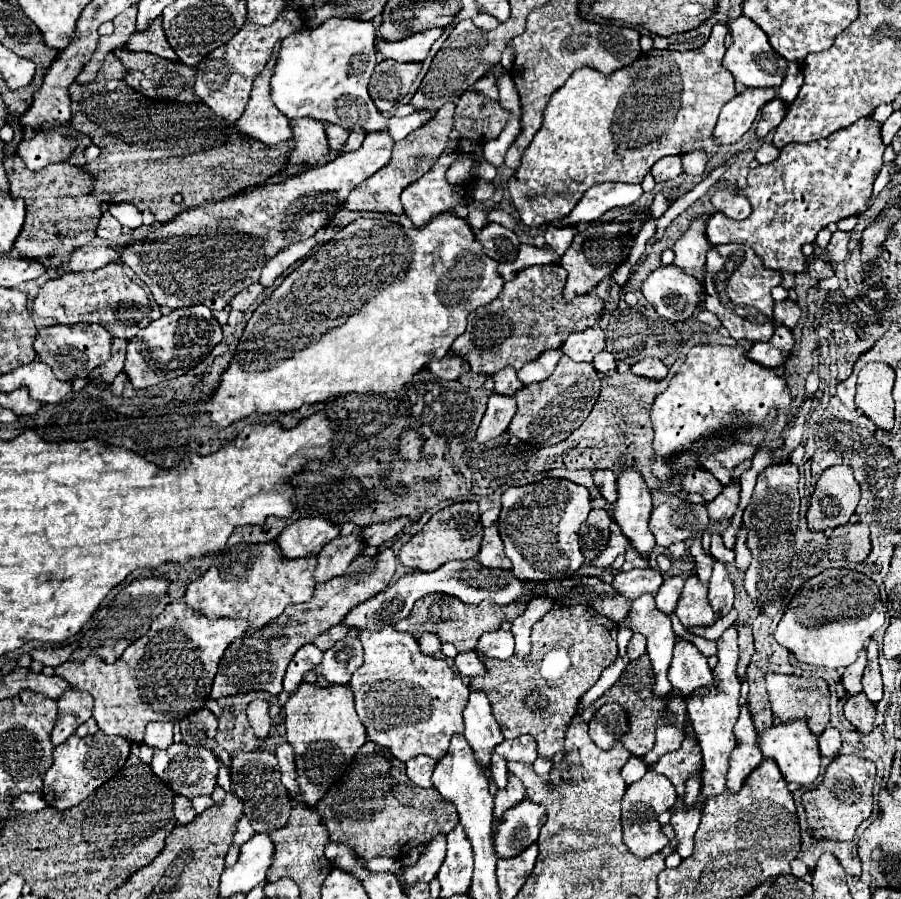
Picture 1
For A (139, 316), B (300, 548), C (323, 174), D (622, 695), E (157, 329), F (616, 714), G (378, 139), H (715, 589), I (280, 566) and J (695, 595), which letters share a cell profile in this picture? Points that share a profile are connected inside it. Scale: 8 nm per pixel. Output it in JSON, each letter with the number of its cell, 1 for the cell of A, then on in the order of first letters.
{"A":1,"B":2,"C":3,"D":4,"E":5,"F":6,"G":3,"H":7,"I":8,"J":9}

